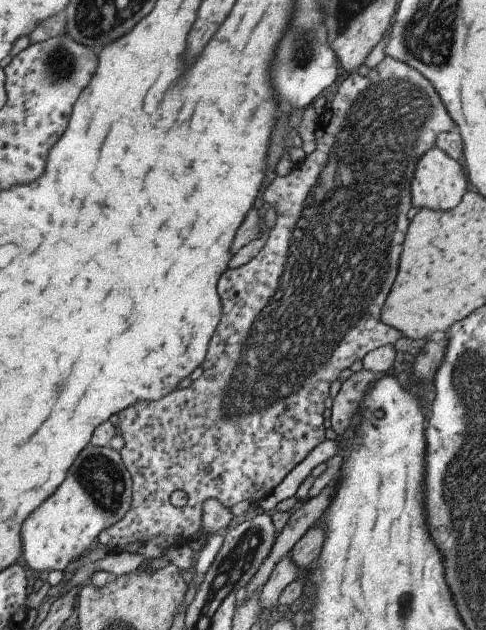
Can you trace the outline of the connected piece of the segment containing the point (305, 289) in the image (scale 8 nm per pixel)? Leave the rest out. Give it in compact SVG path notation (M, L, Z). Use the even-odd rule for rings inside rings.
M385 56L378 66L367 75L349 74L341 83L334 100L328 104L320 115L315 128L316 149L291 170L285 177L277 176L265 191L265 207L277 206L275 225L271 227L265 245L248 263L237 269L229 269L221 275L217 283L217 291L221 295L222 314L217 329L211 337L207 355L203 360L203 373L193 380L190 387L175 389L158 400L140 401L123 409L119 417L119 431L124 439L118 451L125 467L132 477L131 507L124 517L113 525L106 527L98 535L99 543L105 545L109 553L138 553L145 557L159 558L161 552L172 545L189 543L197 532L202 531L202 507L208 500L217 500L226 508L231 508L239 501L252 504L265 499L283 481L283 478L325 440L325 418L329 408L329 388L339 377L339 373L351 367L355 361L362 360L365 355L381 346L394 345L403 334L394 327L385 325L380 318L381 308L387 299L387 293L397 275L397 263L401 255L403 237L407 231L407 211L411 207L409 185L412 184L417 162L422 155L433 148L433 139L439 133L453 131L455 125L447 115L439 95L431 87L431 83L408 63L391 56ZM175 491L183 491L187 495L187 503L183 507L171 504L171 495Z

